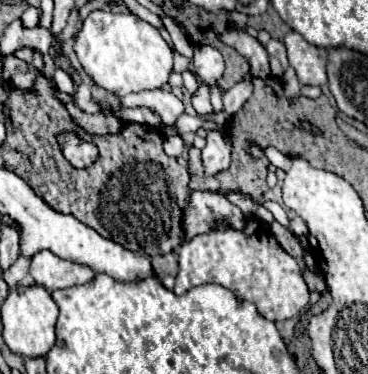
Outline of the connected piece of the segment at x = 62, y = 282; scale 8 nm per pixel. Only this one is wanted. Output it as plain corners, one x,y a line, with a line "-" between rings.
47,251
37,253
31,259
29,273
37,285
43,285
49,291
65,289
73,285
85,285
95,277
95,273
85,265
63,261
61,257
55,257
55,253
47,253

